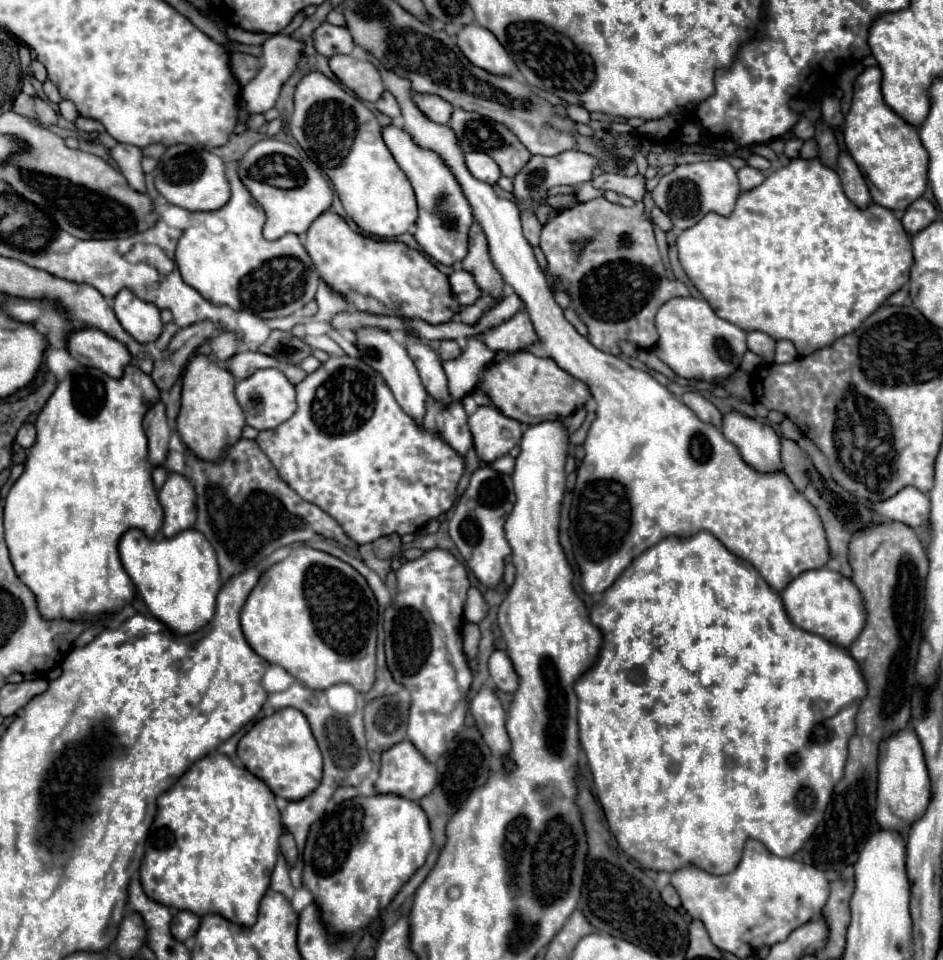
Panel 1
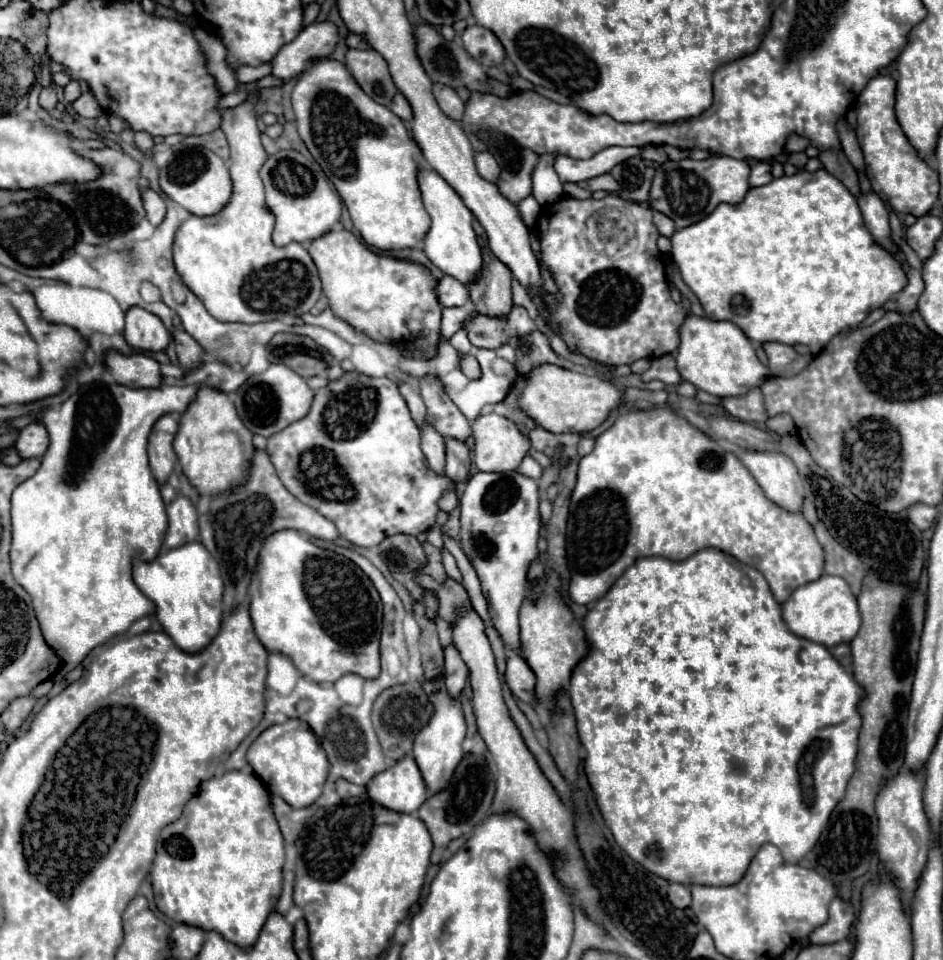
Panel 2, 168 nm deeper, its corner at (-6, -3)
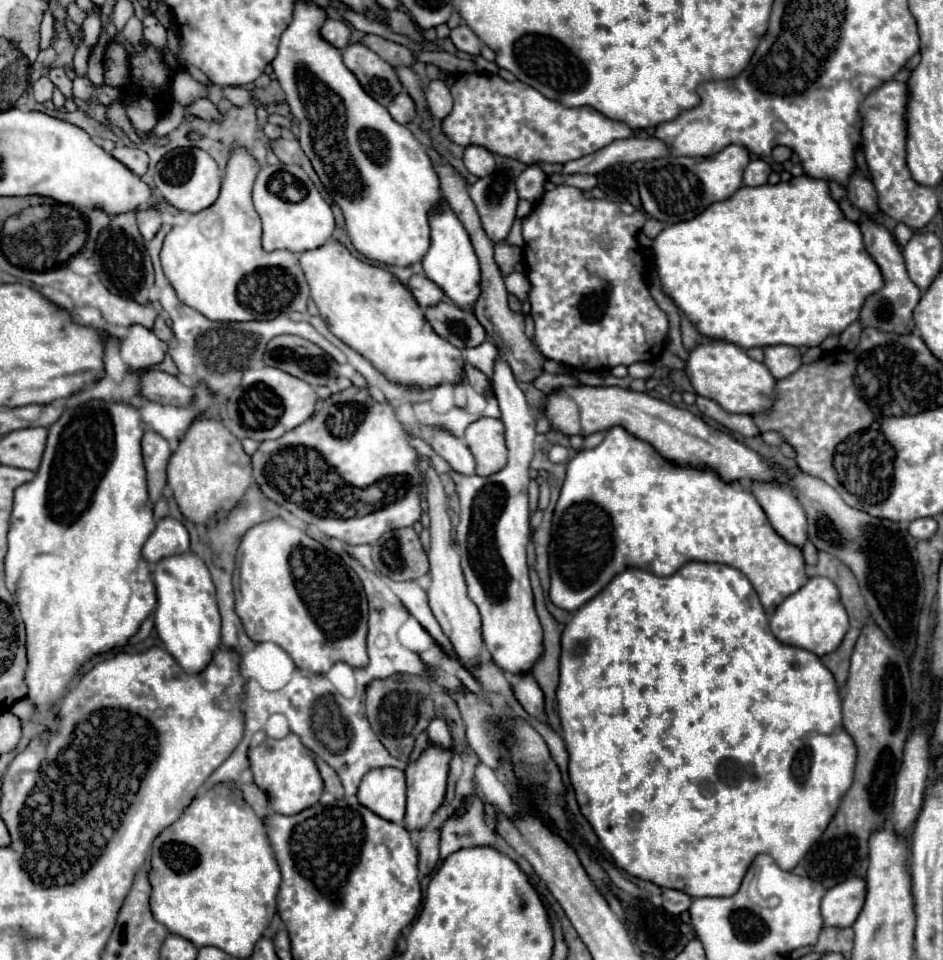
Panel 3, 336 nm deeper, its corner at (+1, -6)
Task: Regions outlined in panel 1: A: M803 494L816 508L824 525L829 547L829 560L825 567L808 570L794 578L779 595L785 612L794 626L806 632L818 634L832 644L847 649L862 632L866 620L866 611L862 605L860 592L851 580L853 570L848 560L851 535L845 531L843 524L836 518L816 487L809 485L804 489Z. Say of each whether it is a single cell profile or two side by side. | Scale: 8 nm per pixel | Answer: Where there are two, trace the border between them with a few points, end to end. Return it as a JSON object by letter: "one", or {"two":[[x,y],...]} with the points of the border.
{"A":{"two":[[824,567],[839,571],[850,579]]}}

